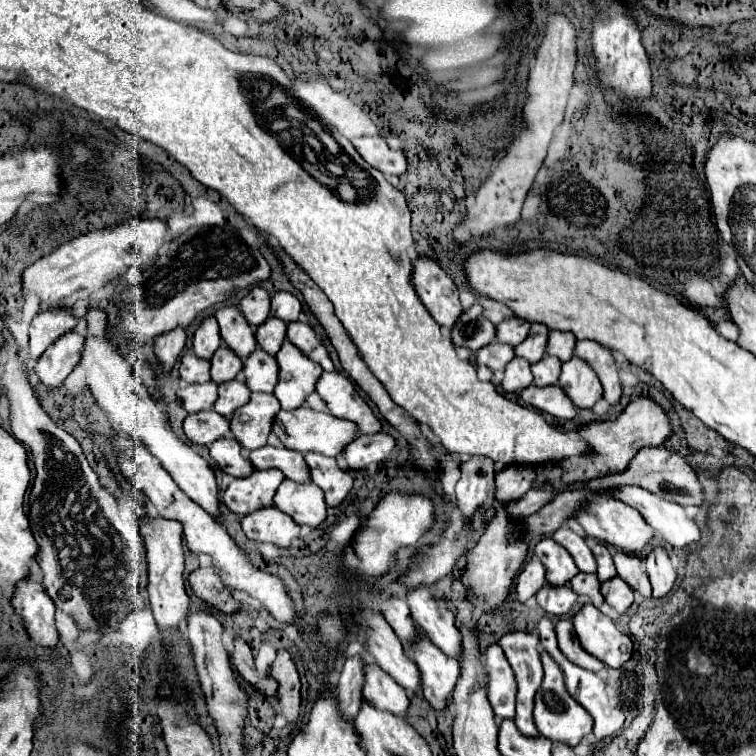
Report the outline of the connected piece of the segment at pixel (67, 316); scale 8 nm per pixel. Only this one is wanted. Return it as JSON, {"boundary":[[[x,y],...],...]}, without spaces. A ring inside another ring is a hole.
{"boundary":[[[45,309],[41,311],[29,327],[29,349],[31,357],[37,359],[51,343],[55,343],[63,333],[71,331],[77,325],[79,317],[63,309]]]}

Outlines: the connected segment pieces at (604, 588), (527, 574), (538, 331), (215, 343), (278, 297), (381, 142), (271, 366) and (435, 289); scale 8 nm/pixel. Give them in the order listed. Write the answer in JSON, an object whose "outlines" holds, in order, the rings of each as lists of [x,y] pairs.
{"outlines":[[[[613,577],[601,585],[601,593],[605,601],[615,607],[619,613],[623,613],[633,603],[633,589],[619,577]]],[[[537,559],[527,561],[517,577],[517,599],[525,603],[531,595],[539,591],[539,587],[543,587],[543,583],[545,583],[545,567]]],[[[531,323],[529,337],[515,347],[515,353],[519,357],[529,359],[529,363],[535,363],[535,361],[539,361],[545,355],[547,339],[549,339],[547,325],[543,325],[543,323]]],[[[205,317],[193,335],[193,351],[203,359],[211,359],[219,345],[221,345],[219,325],[213,317]]],[[[277,291],[271,297],[271,315],[273,317],[279,317],[285,323],[291,323],[291,321],[297,321],[299,313],[301,313],[301,303],[295,295],[291,295],[287,291]]],[[[363,137],[353,143],[359,155],[385,175],[403,175],[407,171],[407,157],[401,149],[391,149],[383,137]]],[[[257,345],[257,349],[245,359],[243,375],[245,375],[245,383],[251,391],[273,393],[277,379],[279,379],[277,359]]],[[[417,257],[413,285],[433,319],[445,331],[451,331],[453,325],[459,321],[463,307],[459,303],[459,291],[455,283],[449,279],[449,275],[443,269],[439,269],[437,263],[433,263],[431,259]]]]}

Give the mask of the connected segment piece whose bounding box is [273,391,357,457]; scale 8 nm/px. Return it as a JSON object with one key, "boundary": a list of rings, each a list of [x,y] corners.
{"boundary":[[[315,391],[305,399],[305,405],[297,407],[293,411],[283,411],[281,409],[277,413],[277,417],[275,417],[273,431],[277,433],[277,437],[281,439],[281,443],[287,449],[295,449],[295,451],[315,451],[315,453],[321,453],[321,455],[327,455],[327,457],[339,457],[345,451],[343,447],[347,447],[357,437],[357,425],[351,423],[351,421],[337,419],[337,417],[329,415],[329,413],[319,413],[319,411],[329,411],[329,407],[319,397],[319,393],[315,393]]]}

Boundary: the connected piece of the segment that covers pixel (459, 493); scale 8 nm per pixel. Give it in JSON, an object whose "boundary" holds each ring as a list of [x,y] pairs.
{"boundary":[[[487,457],[467,459],[461,465],[461,477],[459,477],[457,487],[455,487],[455,497],[457,497],[459,509],[463,511],[463,519],[471,519],[475,509],[481,505],[485,505],[489,509],[491,503],[495,501],[495,465],[493,465],[493,461]]]}

